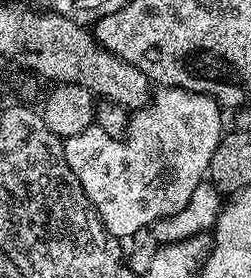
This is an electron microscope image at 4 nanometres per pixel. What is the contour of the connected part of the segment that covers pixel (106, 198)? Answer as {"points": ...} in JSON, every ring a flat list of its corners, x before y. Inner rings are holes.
{"points":[[183,90,171,95,171,98,164,99,158,106,158,134,154,134,152,127,142,126,138,134,131,133,128,140,123,140,108,136,108,132,95,124,65,139,64,156,68,160,68,168,72,168,76,180,80,180,80,188,84,188,90,205,112,238,129,240,136,232,153,226,158,219,179,212,188,204,196,186,210,173,212,156,224,137,223,107,219,106,216,99,196,92],[158,149,162,149,162,162,166,167,159,174,154,174,154,150]]}

